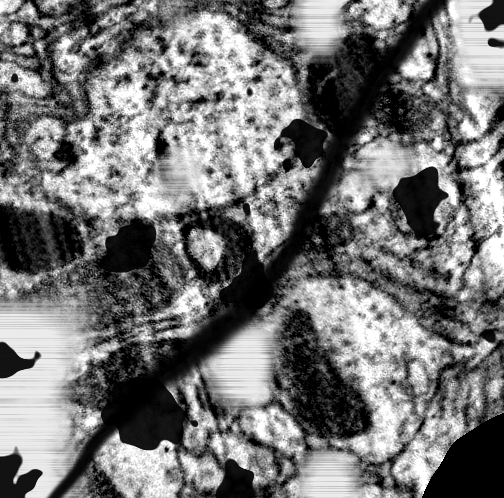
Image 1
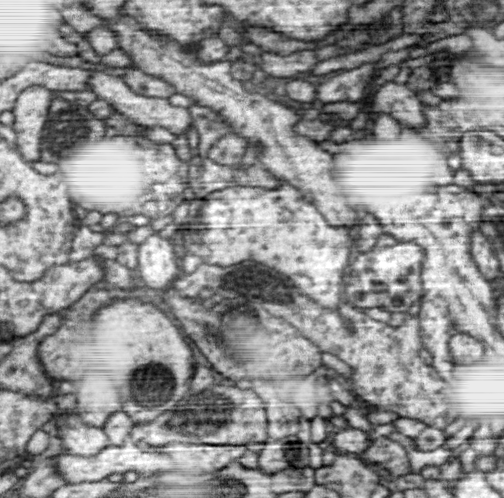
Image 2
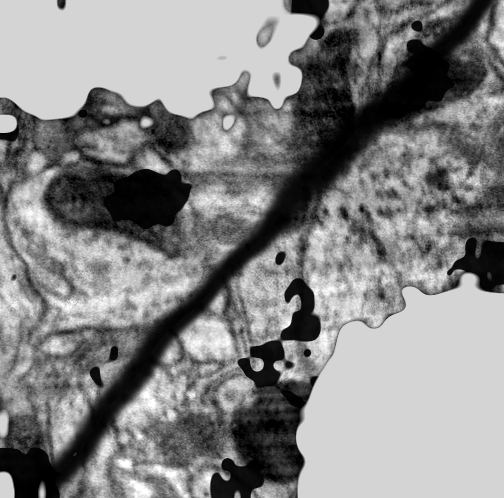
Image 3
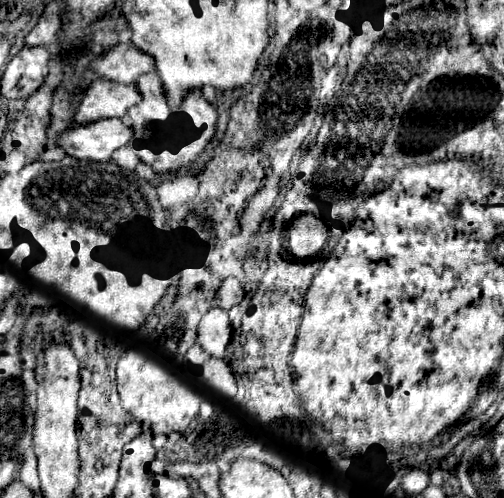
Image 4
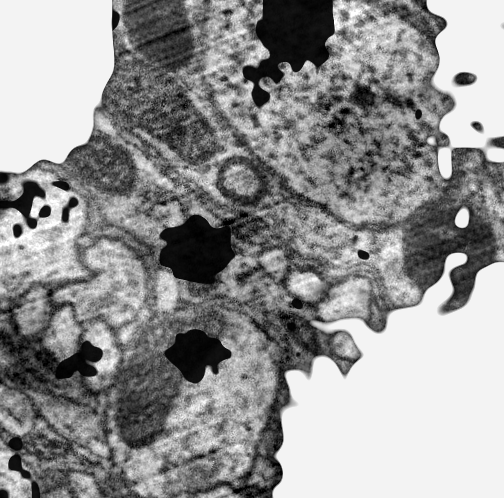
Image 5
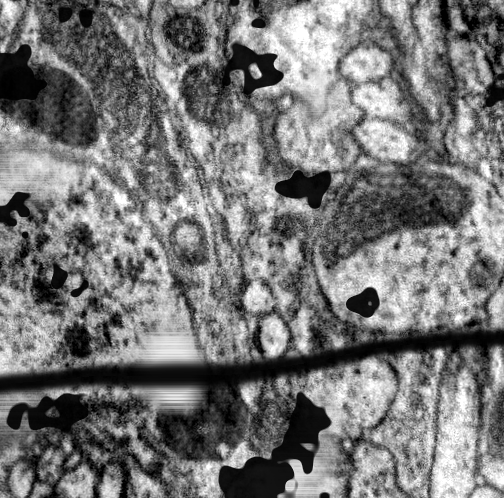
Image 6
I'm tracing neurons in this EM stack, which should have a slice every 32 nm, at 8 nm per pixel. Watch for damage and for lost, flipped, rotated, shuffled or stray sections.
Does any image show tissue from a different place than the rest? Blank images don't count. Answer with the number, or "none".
2

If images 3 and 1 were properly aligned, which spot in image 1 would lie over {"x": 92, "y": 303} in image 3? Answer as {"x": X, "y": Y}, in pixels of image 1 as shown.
{"x": 402, "y": 338}

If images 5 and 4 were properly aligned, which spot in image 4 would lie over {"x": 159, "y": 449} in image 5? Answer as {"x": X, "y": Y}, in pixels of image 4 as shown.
{"x": 28, "y": 222}

